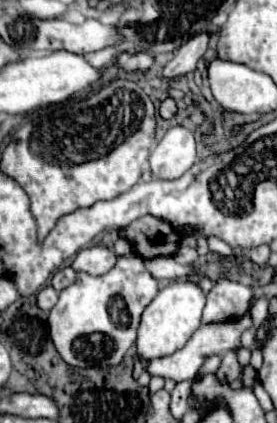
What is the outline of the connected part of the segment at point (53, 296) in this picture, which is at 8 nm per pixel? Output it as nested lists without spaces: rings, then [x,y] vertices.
[[[47,285],[47,287],[43,287],[43,289],[39,291],[39,295],[37,295],[37,305],[39,305],[43,311],[49,311],[49,309],[53,309],[53,305],[57,303],[57,297],[59,297],[59,293],[57,293],[51,285]]]

